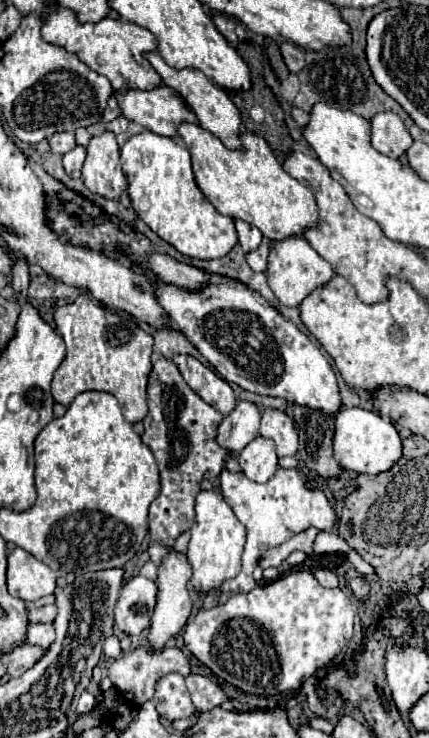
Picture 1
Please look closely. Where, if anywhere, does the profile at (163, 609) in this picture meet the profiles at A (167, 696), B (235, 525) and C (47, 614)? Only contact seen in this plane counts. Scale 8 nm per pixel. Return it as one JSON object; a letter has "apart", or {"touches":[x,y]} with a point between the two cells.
{"A":"apart","B":{"touches":[191,569]},"C":"apart"}

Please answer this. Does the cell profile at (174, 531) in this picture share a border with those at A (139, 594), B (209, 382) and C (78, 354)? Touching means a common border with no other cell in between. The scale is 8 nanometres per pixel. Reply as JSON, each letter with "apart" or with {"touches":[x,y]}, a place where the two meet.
{"A":"apart","B":{"touches":[193,390]},"C":{"touches":[146,390]}}

